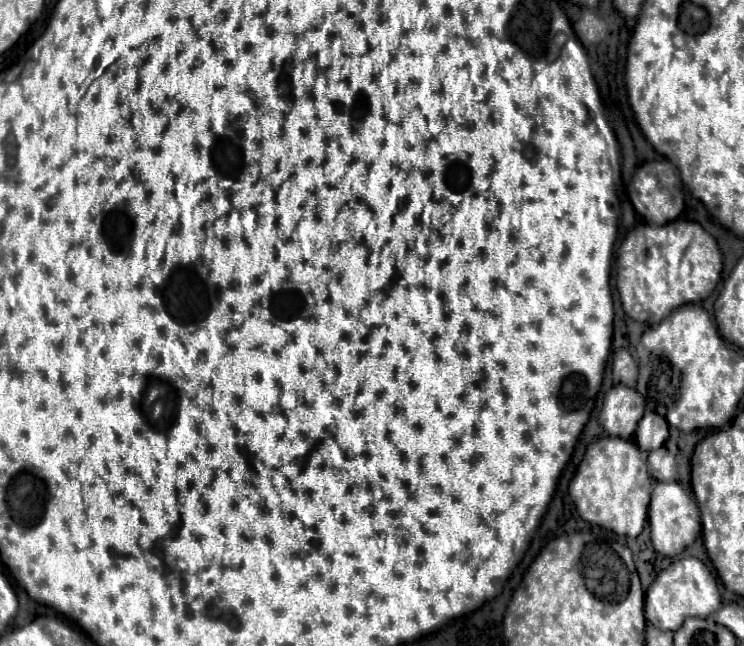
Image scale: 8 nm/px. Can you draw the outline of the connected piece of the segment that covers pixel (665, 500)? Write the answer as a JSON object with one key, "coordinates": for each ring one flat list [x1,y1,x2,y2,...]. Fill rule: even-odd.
{"coordinates":[[658,482,654,486,650,508,648,508,648,522,650,522,650,536,654,550,668,558,684,552,684,548,688,548,702,532,698,504,692,496,684,492,684,488,678,482]]}

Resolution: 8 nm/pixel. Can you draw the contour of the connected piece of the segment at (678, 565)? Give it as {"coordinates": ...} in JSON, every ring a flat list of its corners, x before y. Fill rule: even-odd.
{"coordinates":[[694,556,674,560,670,568,662,570,654,584,646,590,646,620,648,624,660,628,660,630,676,630,680,624,684,624,686,618,706,618,714,614,720,608,720,592,718,592,718,582,714,574]]}

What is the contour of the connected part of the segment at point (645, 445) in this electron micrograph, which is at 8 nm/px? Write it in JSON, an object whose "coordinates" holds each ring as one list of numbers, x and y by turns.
{"coordinates":[[648,410,638,424,636,444,640,446,640,450,650,452,660,448,666,440,668,440,668,422,664,420,664,416]]}

